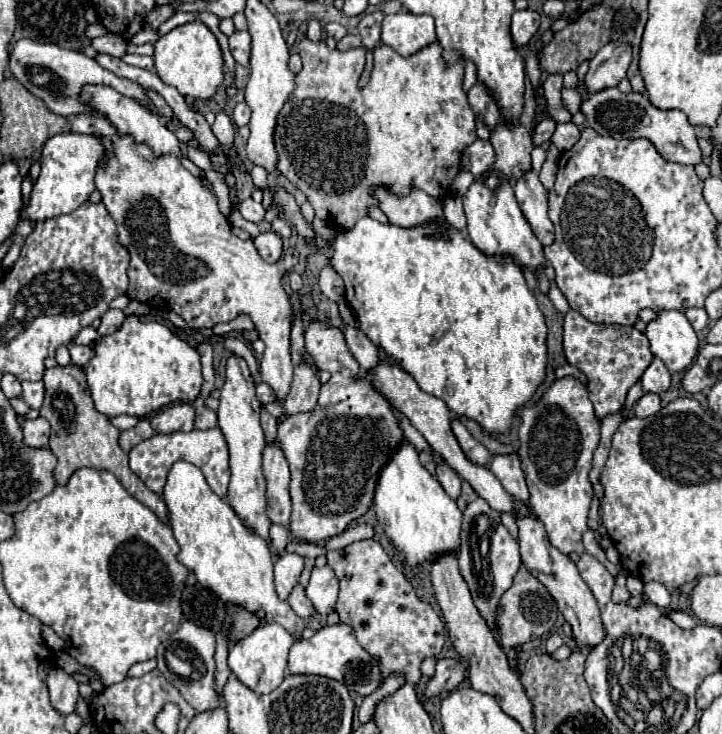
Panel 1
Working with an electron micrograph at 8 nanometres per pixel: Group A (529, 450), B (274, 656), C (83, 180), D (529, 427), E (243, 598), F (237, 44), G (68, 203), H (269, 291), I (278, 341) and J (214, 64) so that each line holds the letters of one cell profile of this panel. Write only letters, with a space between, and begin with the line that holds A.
A D
B
C G
E
F
H I
J

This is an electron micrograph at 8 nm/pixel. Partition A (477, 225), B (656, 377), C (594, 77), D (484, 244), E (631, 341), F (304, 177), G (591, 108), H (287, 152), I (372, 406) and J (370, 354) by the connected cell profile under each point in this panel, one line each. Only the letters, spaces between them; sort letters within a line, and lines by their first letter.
A D
B
C
E
F H
G
I
J

